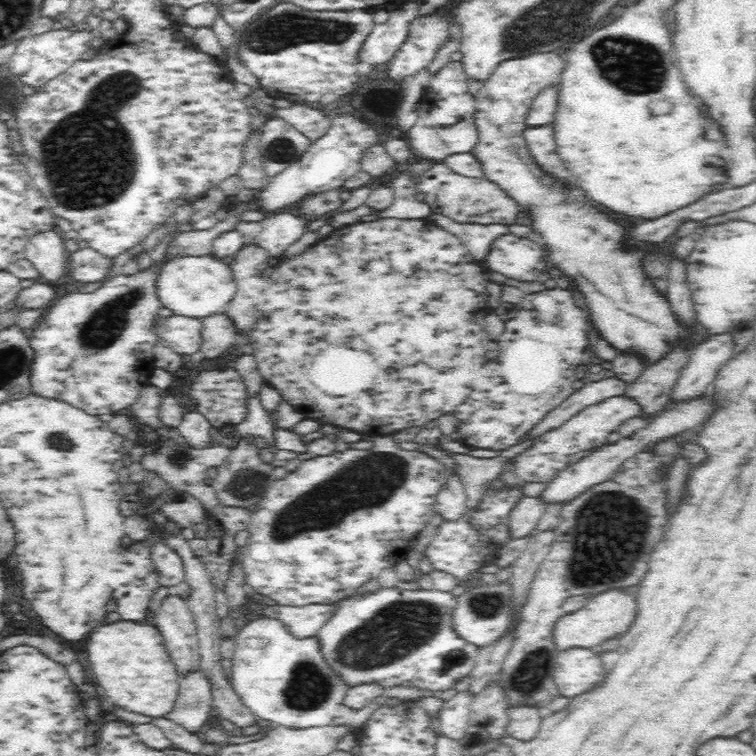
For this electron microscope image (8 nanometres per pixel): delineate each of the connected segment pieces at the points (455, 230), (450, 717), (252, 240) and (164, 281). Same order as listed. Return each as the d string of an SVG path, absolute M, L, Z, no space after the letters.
M430 216L430 218L446 232L452 232L456 238L460 238L460 242L474 260L484 260L488 254L482 254L482 250L488 252L492 248L492 242L504 236L504 225L456 224L446 220L444 216Z
M456 694L440 704L433 715L432 725L440 736L459 739L467 727L467 712L471 703L466 694Z
M272 212L259 220L240 221L236 230L242 233L247 246L280 256L304 232L304 220L294 212Z
M182 255L174 257L160 271L157 278L157 295L162 306L170 308L174 315L202 318L222 312L228 300L234 298L237 285L230 265L216 256Z

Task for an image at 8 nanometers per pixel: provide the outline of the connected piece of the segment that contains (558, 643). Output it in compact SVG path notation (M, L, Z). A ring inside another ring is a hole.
M612 590L602 592L598 596L592 596L582 608L575 612L561 612L553 622L551 628L551 640L558 651L565 651L571 648L592 648L600 642L616 638L633 618L632 594L630 591Z

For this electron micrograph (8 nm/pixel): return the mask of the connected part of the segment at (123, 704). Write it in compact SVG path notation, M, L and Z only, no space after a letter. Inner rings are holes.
M126 620L100 626L88 634L86 658L90 662L90 672L102 686L104 694L122 710L156 718L168 714L174 708L180 673L164 650L162 638L152 626Z

